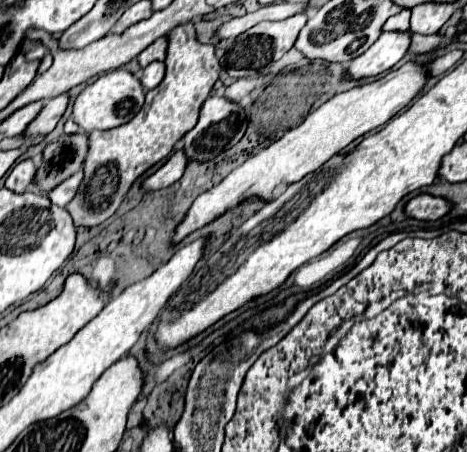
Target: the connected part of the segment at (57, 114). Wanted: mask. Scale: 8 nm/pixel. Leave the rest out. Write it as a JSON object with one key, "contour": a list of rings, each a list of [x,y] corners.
{"contour":[[[69,94],[51,98],[47,102],[47,106],[41,110],[41,114],[37,116],[37,122],[33,122],[33,126],[29,126],[29,130],[25,134],[49,134],[61,120],[61,116],[65,114],[67,104],[69,104]]]}

